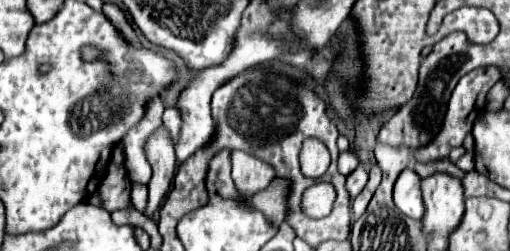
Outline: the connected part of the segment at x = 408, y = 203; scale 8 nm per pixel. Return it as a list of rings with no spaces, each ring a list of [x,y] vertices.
[[[406,168],[398,176],[394,184],[394,204],[408,218],[422,220],[424,204],[422,204],[422,194],[420,194],[420,176],[414,170]]]

